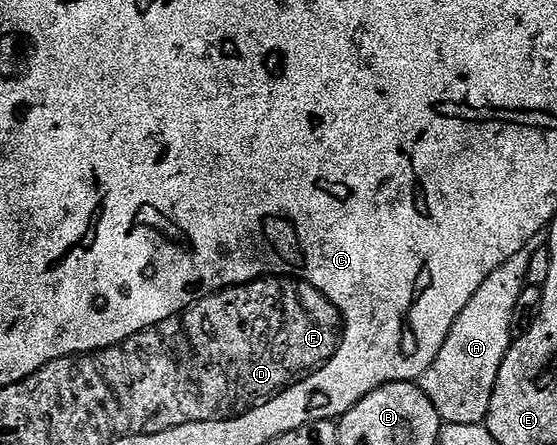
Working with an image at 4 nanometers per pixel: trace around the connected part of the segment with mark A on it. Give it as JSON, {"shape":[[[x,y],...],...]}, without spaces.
{"shape":[[[522,254],[511,258],[490,274],[487,282],[479,286],[471,302],[462,310],[460,318],[454,322],[435,362],[425,373],[425,393],[445,424],[484,425],[488,421],[499,370],[514,335],[513,318],[520,294],[526,286],[528,262],[528,255]]]}

